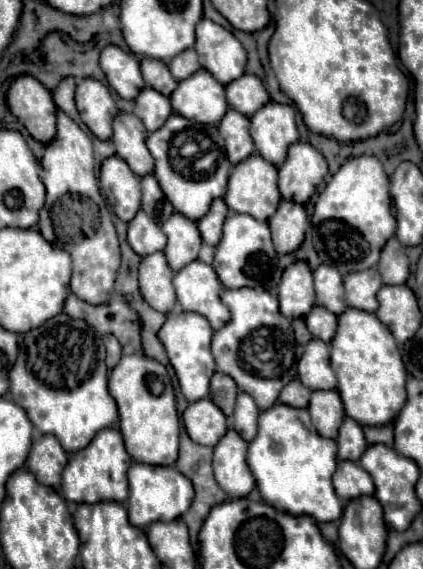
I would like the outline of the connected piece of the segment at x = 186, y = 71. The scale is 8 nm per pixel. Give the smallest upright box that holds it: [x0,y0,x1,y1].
[168,48,200,82]

